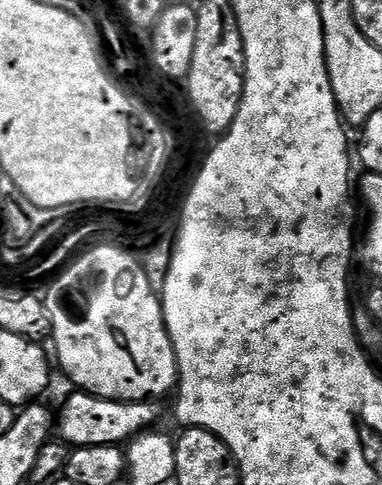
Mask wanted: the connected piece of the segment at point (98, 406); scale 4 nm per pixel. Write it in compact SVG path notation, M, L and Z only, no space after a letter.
M73 391L73 396L64 404L64 409L58 412L58 436L63 443L77 448L86 446L123 445L131 441L133 436L151 429L152 424L160 416L159 403L129 402L126 400L107 400L101 396L92 396L88 392Z

